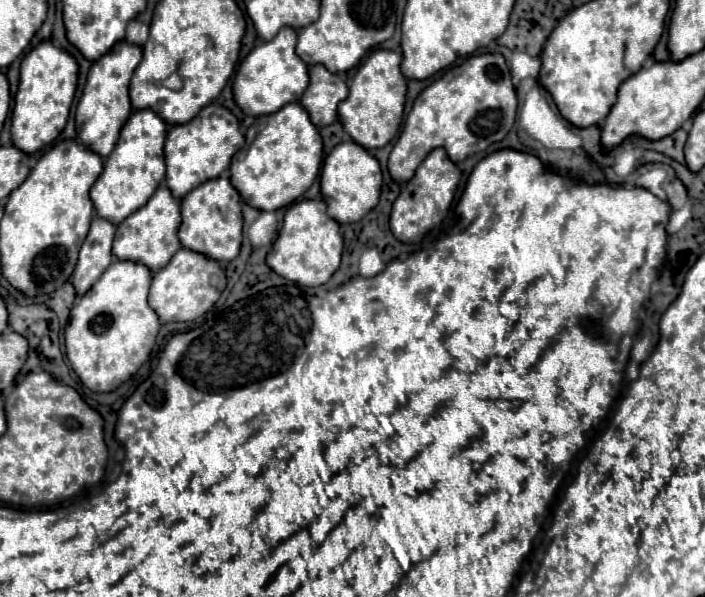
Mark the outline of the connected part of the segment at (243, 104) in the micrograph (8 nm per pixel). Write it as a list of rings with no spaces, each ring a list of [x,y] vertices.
[[[282,28],[282,32],[278,32],[274,40],[260,42],[240,64],[234,78],[234,100],[246,114],[262,116],[278,112],[282,104],[300,100],[306,84],[310,84],[310,76],[308,64],[302,64],[302,60],[298,60],[298,54],[294,52],[294,40],[298,40],[296,30]]]

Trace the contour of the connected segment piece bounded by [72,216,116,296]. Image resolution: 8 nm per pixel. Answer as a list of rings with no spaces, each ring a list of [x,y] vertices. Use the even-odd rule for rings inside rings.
[[[100,216],[92,220],[90,232],[80,248],[76,270],[72,274],[72,284],[78,296],[82,296],[102,276],[102,272],[112,264],[114,234],[116,234],[116,226],[110,220],[100,218]]]

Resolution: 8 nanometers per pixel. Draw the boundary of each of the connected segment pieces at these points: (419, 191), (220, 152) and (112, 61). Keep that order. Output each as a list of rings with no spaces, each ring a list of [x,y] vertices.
[[[434,148],[424,158],[424,162],[418,166],[414,178],[402,184],[402,190],[392,204],[390,228],[392,228],[394,236],[400,242],[420,242],[422,236],[430,228],[440,224],[444,220],[444,216],[448,214],[448,208],[454,200],[454,192],[456,192],[456,186],[460,182],[460,176],[462,176],[460,168],[448,158],[446,150],[444,148]]]
[[[208,104],[198,116],[186,124],[176,124],[168,130],[164,144],[166,158],[166,186],[174,198],[184,198],[198,184],[226,174],[232,156],[244,146],[244,134],[240,132],[238,118],[220,104]]]
[[[120,40],[110,52],[100,56],[88,72],[88,84],[76,106],[76,130],[80,140],[100,156],[108,156],[114,150],[120,128],[124,126],[124,122],[132,112],[128,86],[134,68],[140,64],[140,60],[142,60],[142,46],[130,44],[128,40]]]

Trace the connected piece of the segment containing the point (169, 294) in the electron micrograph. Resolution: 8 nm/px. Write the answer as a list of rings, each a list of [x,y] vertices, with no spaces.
[[[180,248],[172,256],[172,260],[152,276],[148,304],[156,310],[156,314],[160,316],[164,324],[166,322],[188,322],[188,320],[196,320],[198,316],[206,314],[216,304],[224,288],[226,288],[226,274],[220,262],[200,252]]]

